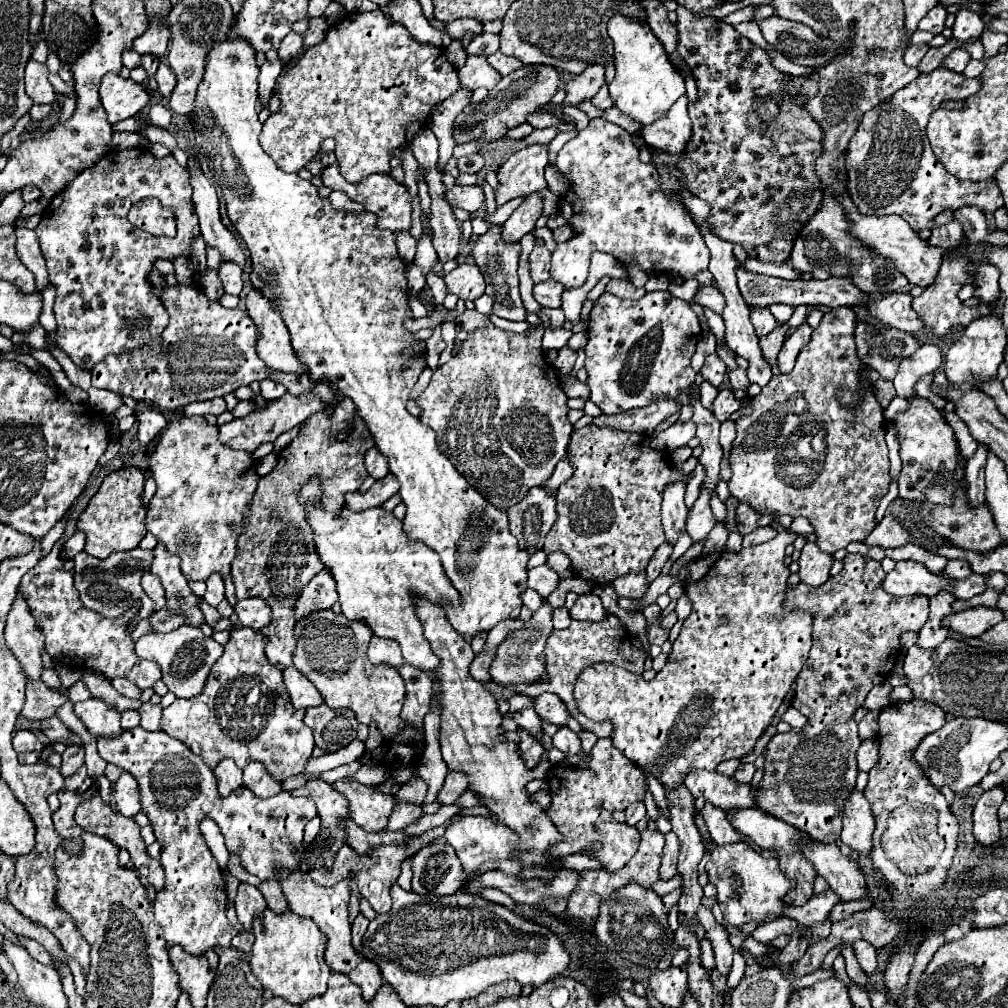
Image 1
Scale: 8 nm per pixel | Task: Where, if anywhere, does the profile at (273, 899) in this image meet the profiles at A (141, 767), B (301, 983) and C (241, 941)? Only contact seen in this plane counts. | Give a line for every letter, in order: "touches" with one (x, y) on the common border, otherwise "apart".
A: touches (268, 879)
B: touches (276, 912)
C: apart

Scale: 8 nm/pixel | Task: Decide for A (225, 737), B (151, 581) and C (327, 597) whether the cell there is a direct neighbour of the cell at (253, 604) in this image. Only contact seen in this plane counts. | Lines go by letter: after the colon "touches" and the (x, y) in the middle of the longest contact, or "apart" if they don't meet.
A: touches (249, 627)
B: apart
C: apart

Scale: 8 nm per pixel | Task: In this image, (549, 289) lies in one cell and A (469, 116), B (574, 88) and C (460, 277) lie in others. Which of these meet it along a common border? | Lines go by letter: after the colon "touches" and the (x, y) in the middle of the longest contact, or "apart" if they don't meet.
A: apart
B: apart
C: apart

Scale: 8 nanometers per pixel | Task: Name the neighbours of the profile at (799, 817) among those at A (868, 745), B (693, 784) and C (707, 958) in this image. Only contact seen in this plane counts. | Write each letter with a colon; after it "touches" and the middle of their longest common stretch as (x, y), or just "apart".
A: touches (855, 755)
B: touches (755, 796)
C: apart

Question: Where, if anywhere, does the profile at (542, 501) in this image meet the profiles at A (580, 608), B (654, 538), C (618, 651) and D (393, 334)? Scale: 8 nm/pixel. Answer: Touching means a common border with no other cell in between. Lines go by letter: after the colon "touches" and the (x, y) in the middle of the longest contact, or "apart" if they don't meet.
A: apart
B: touches (553, 523)
C: apart
D: touches (515, 536)

